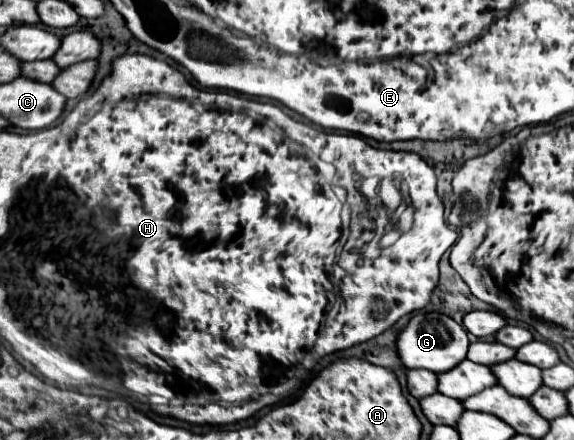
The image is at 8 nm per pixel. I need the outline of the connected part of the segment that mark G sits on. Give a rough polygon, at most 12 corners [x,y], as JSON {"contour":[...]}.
{"contour":[[418,313],[398,337],[408,369],[454,369],[468,333],[442,313]]}

